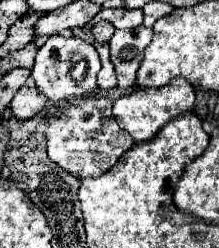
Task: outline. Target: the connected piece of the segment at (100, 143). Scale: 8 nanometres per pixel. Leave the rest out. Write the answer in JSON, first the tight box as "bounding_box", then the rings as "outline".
{"bounding_box":[45,96,133,178],"outline":[[[87,96],[75,102],[67,102],[67,106],[59,108],[49,118],[45,130],[49,160],[77,178],[105,174],[121,158],[121,154],[133,146],[131,134],[119,128],[115,122],[111,106],[113,102],[109,98]]]}

